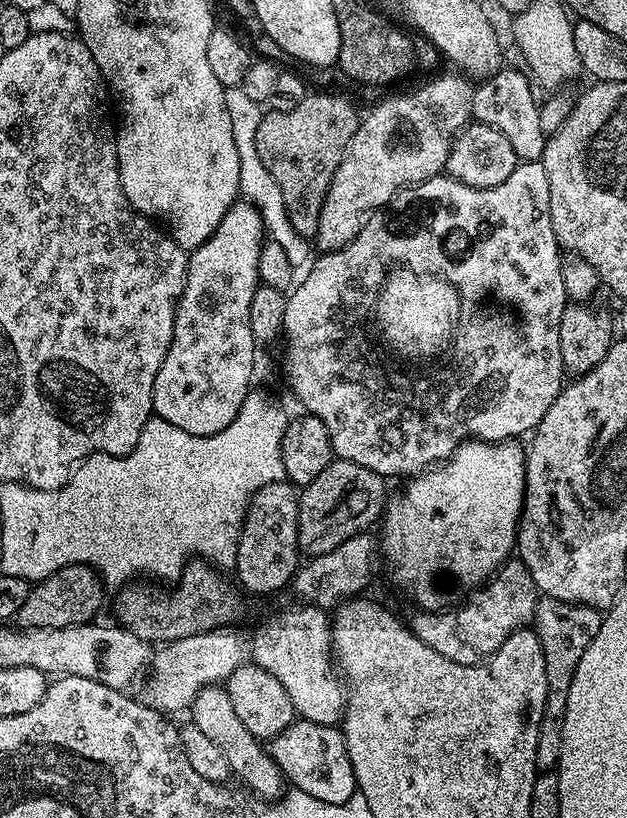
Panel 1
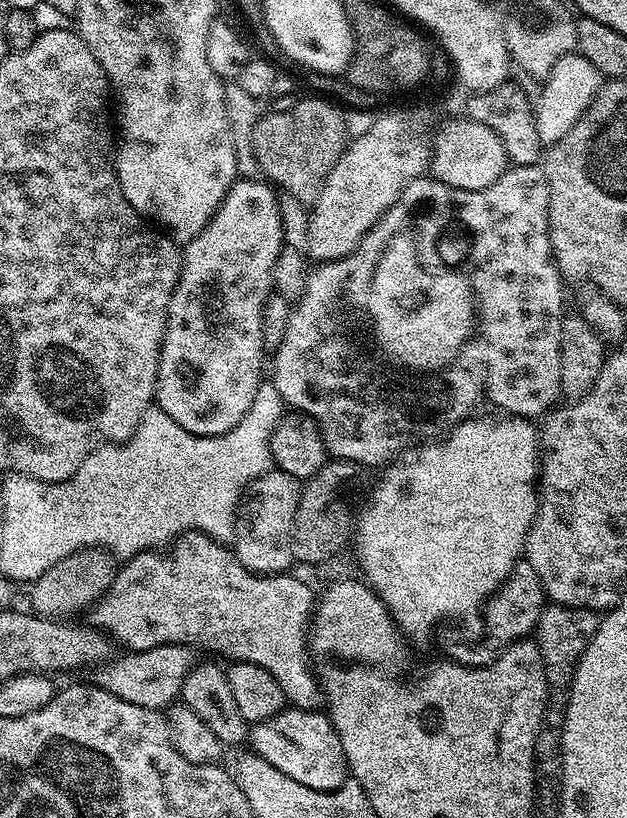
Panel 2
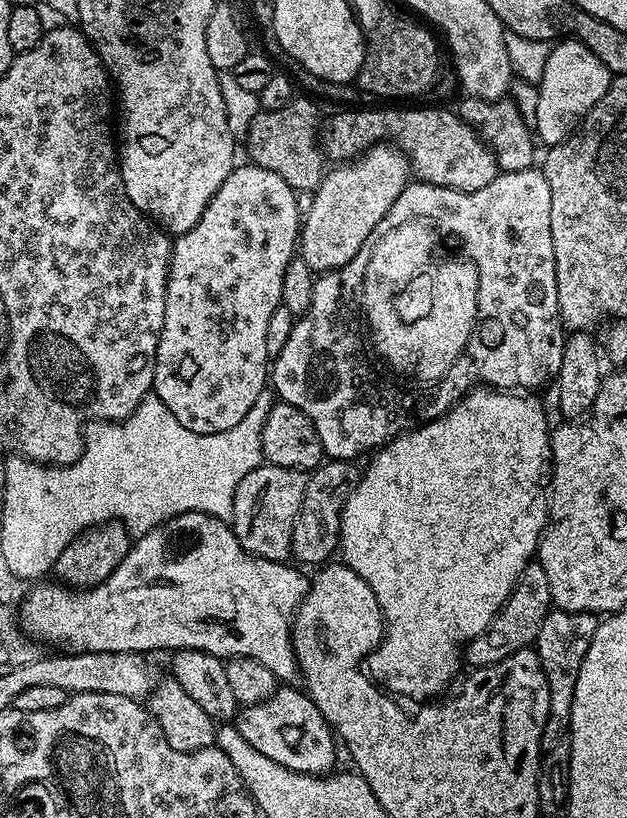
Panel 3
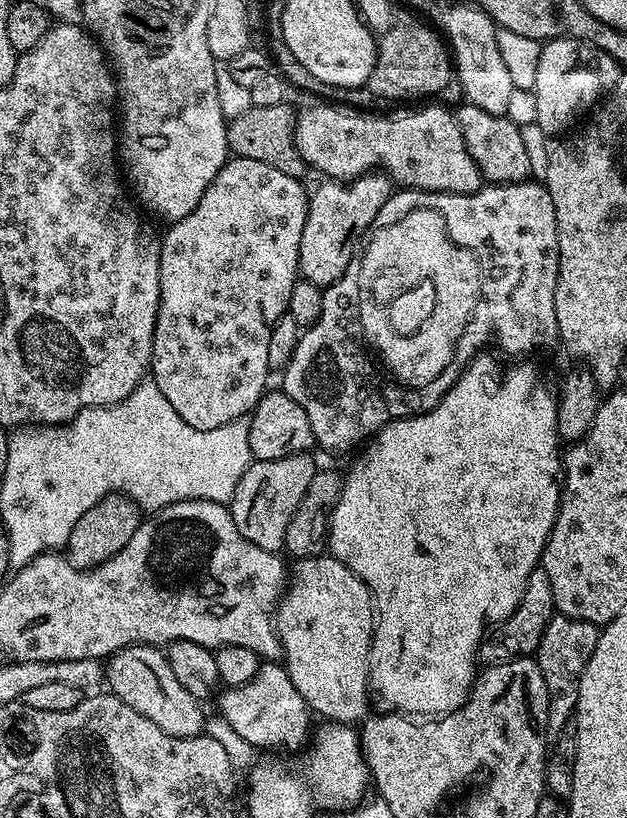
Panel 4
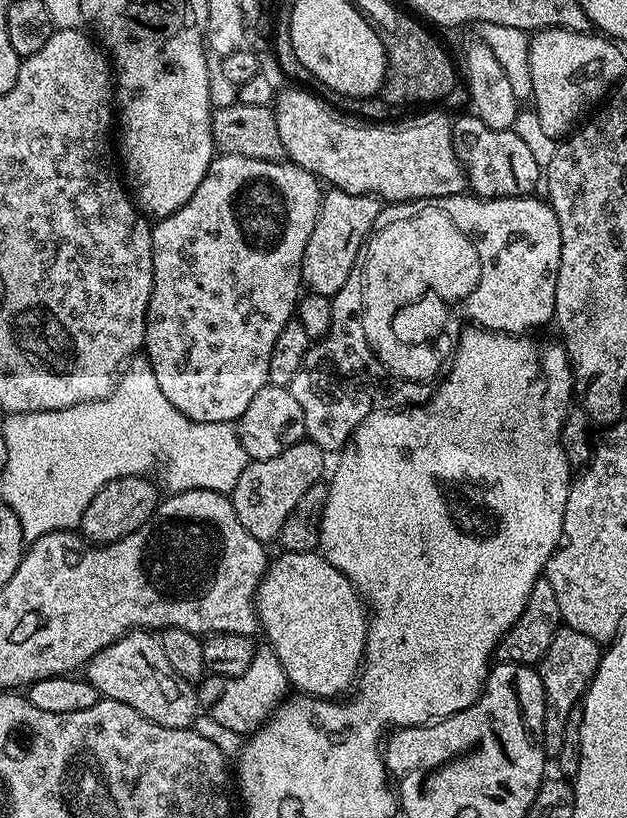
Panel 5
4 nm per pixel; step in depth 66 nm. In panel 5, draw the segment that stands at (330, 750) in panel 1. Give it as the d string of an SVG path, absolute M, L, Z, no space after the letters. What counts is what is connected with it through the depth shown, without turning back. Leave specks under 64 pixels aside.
M260 646L246 674L238 674L234 678L205 675L198 685L198 704L203 715L214 718L214 722L241 734L251 734L268 721L276 705L289 692L290 685L282 670L282 662L278 662L278 654L274 654L272 648Z

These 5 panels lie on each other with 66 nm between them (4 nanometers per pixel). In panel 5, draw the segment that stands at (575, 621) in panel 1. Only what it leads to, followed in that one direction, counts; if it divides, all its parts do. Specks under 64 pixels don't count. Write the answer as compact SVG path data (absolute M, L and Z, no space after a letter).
M567 626L556 629L554 642L550 642L550 650L538 665L538 671L544 687L544 754L548 758L556 758L562 750L565 737L566 718L570 718L570 710L574 710L584 699L588 683L600 665L602 655L601 641L590 638L590 634L582 634L582 630L574 630Z

